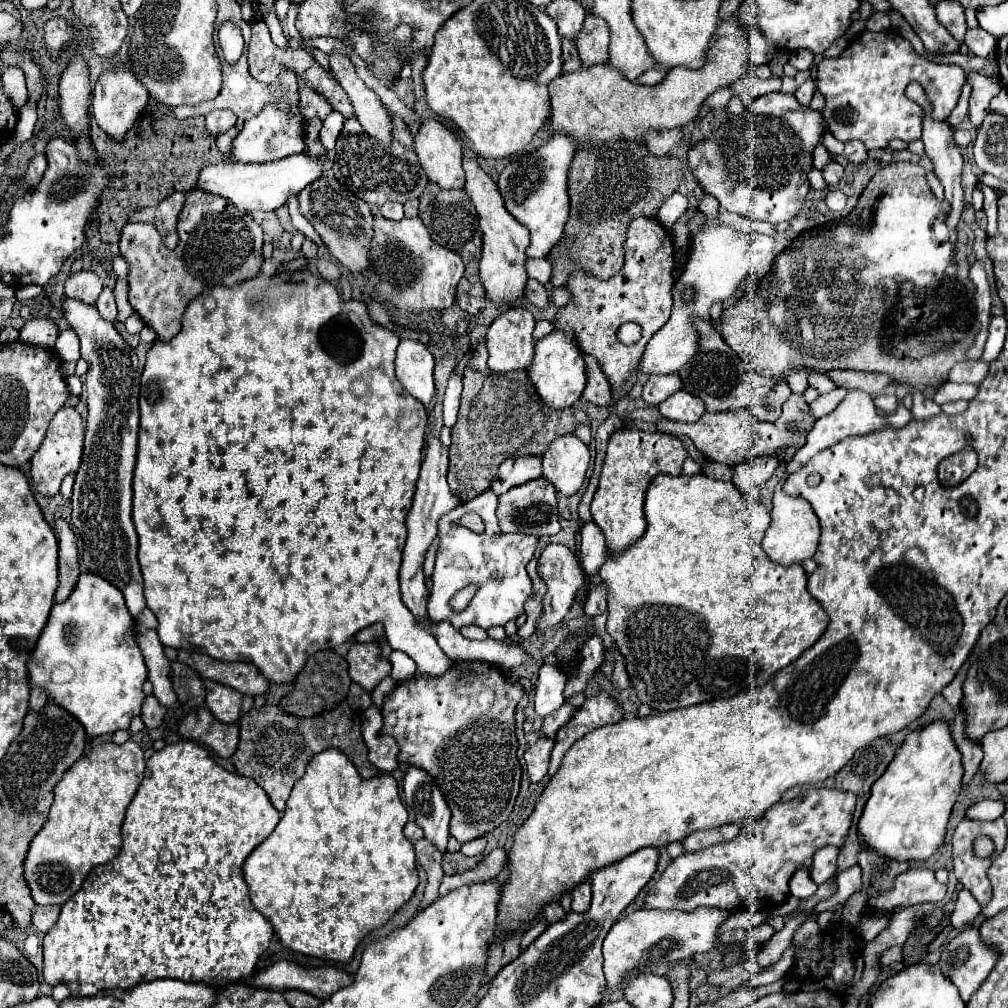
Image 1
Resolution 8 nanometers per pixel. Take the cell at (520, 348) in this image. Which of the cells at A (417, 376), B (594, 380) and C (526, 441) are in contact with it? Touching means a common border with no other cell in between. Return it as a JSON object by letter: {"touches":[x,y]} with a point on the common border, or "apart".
{"A":"apart","B":"apart","C":{"touches":[492,369]}}

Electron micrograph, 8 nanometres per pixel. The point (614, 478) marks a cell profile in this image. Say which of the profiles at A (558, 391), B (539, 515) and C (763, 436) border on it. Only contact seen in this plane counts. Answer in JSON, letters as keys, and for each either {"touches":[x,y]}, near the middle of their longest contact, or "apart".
{"A":"apart","B":"apart","C":{"touches":[667,433]}}

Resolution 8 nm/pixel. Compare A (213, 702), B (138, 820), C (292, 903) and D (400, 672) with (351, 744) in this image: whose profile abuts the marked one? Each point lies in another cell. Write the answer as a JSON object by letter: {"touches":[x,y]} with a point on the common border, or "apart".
{"A":{"touches":[243,714]},"B":{"touches":[263,790]},"C":{"touches":[311,760]},"D":"apart"}

